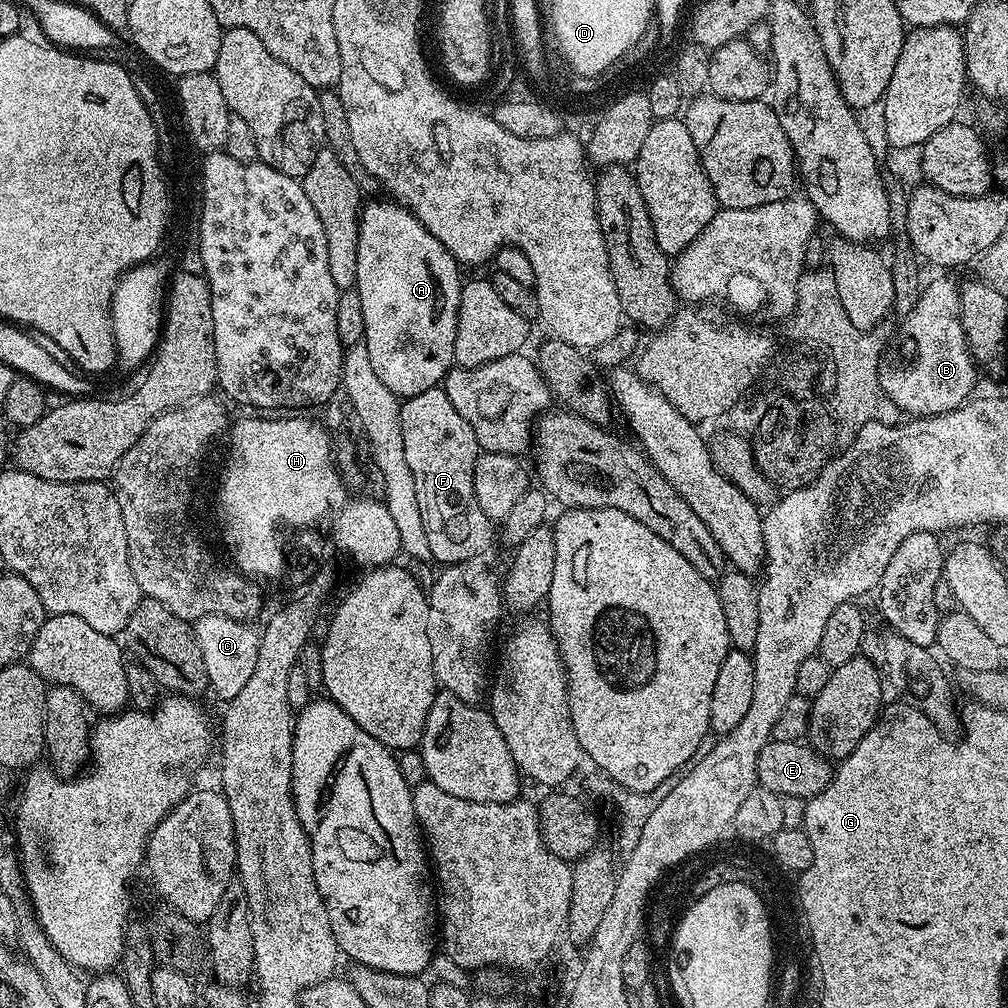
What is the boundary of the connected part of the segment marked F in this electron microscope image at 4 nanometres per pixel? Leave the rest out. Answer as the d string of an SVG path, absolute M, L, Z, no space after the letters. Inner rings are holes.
M443 387L422 390L422 394L407 397L400 406L400 425L402 426L402 446L406 446L406 462L414 474L418 506L422 510L422 526L426 526L426 539L430 542L430 554L440 566L460 563L466 559L483 557L492 544L494 522L482 514L478 498L474 494L474 462L482 451L479 442L470 430L470 422L454 410L450 398L446 398Z

